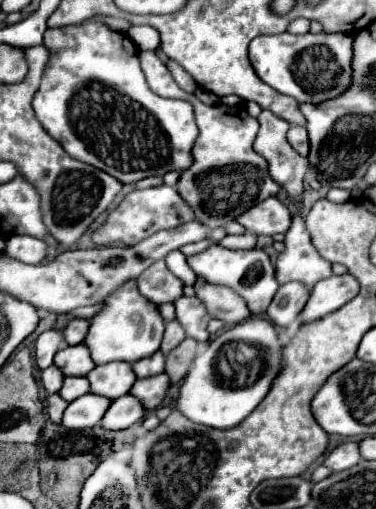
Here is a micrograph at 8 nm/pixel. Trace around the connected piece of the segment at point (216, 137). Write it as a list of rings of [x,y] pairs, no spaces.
[[[141,52],[139,58],[147,82],[155,94],[161,94],[165,98],[189,100],[195,108],[199,136],[191,150],[193,164],[181,172],[181,178],[177,182],[177,192],[193,208],[197,220],[213,230],[239,218],[243,212],[263,202],[265,198],[277,196],[281,186],[269,176],[267,160],[253,150],[259,122],[251,118],[243,106],[235,106],[235,108],[225,108],[225,104],[207,106],[201,100],[197,100],[195,94],[183,92],[175,84],[171,72],[157,58],[155,52]]]

